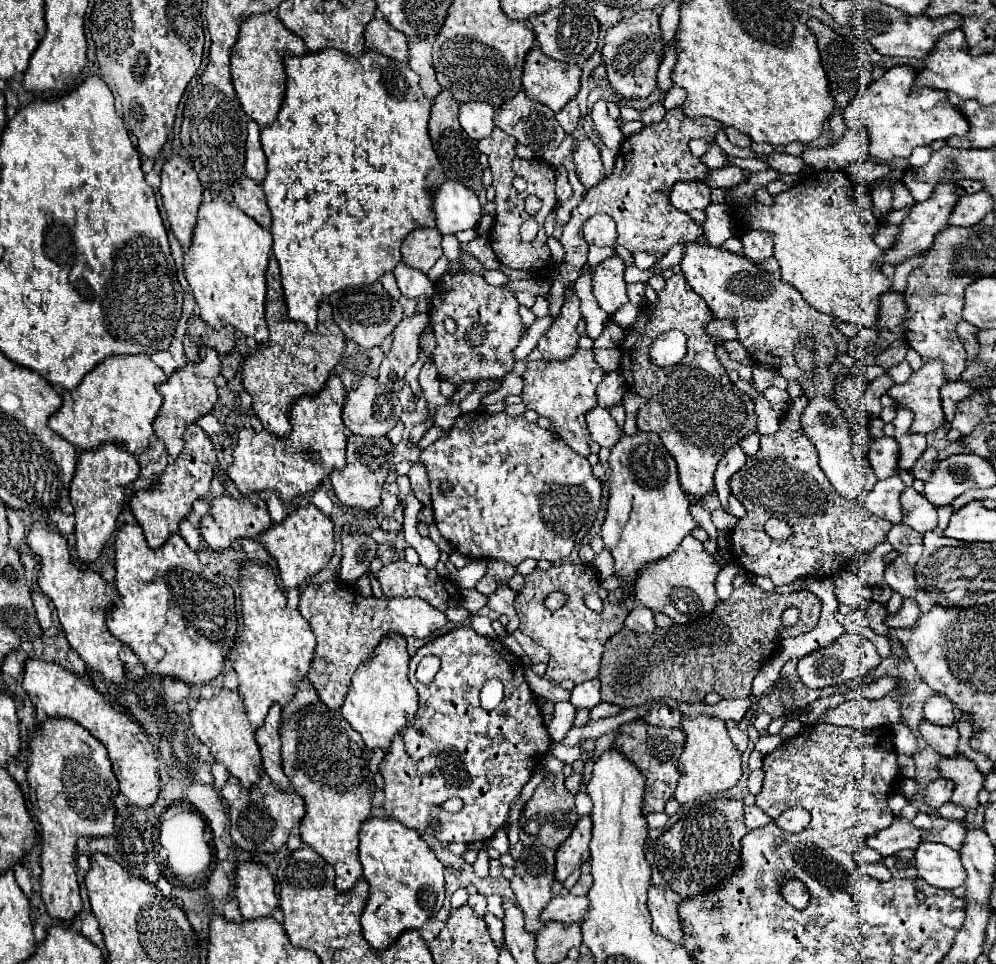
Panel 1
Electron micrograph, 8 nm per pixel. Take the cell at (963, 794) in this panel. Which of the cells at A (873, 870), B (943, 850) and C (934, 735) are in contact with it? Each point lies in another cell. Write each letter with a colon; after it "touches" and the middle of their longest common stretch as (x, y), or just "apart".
A: apart
B: apart
C: touches (949, 756)

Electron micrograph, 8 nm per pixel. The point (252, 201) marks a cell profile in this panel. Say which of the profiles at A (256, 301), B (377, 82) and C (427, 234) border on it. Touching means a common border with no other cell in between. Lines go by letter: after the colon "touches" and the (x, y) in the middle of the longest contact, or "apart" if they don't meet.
A: touches (249, 216)
B: touches (267, 204)
C: apart

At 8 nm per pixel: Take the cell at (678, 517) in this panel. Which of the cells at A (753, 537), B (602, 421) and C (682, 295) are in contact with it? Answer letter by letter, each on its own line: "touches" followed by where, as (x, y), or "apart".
A: apart
B: touches (616, 442)
C: touches (673, 458)

